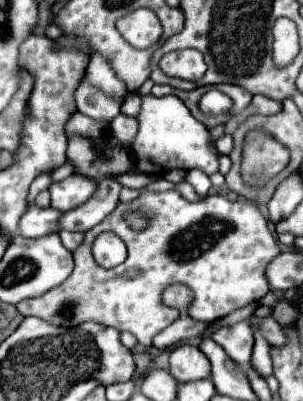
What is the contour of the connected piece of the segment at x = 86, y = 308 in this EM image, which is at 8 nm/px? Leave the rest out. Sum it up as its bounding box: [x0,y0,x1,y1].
[16,190,278,346]

